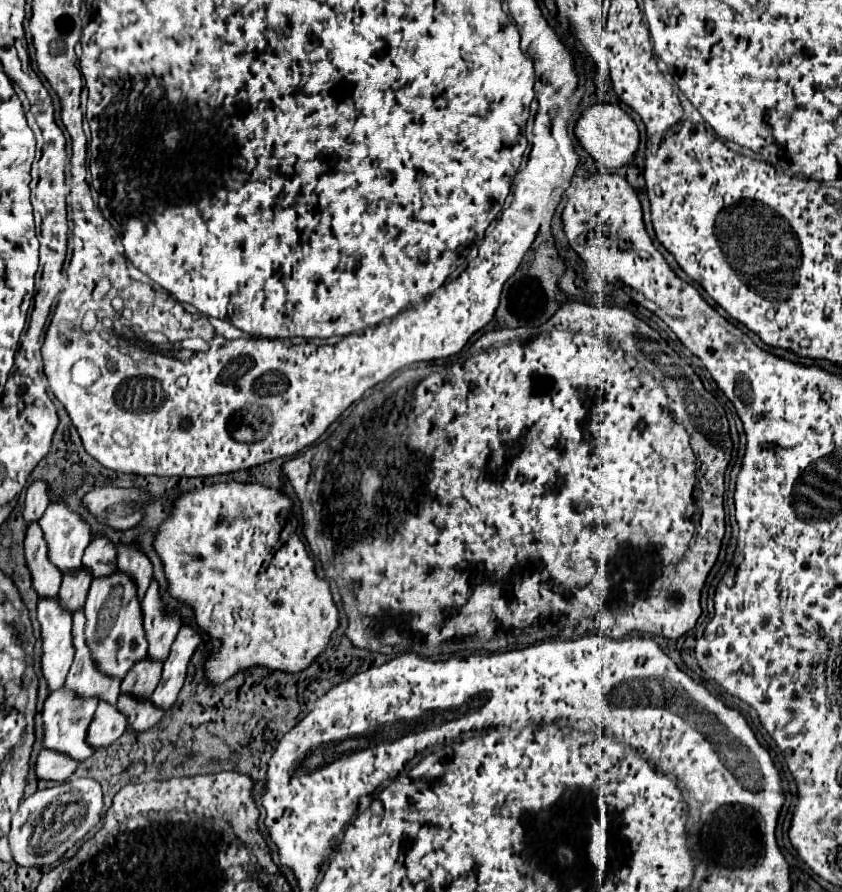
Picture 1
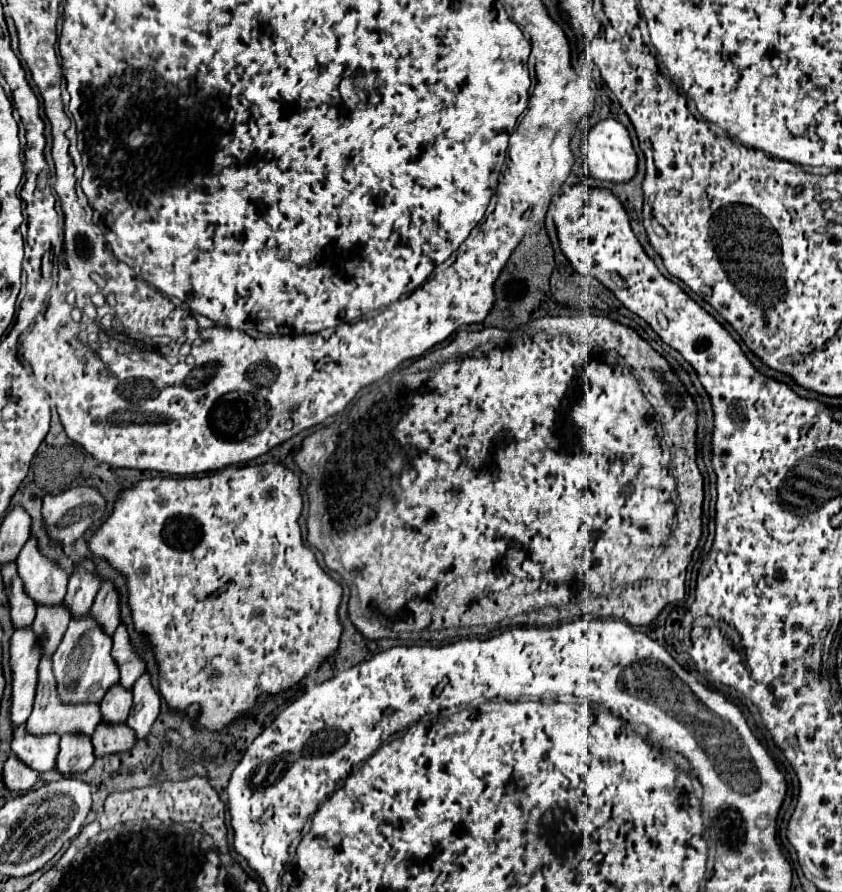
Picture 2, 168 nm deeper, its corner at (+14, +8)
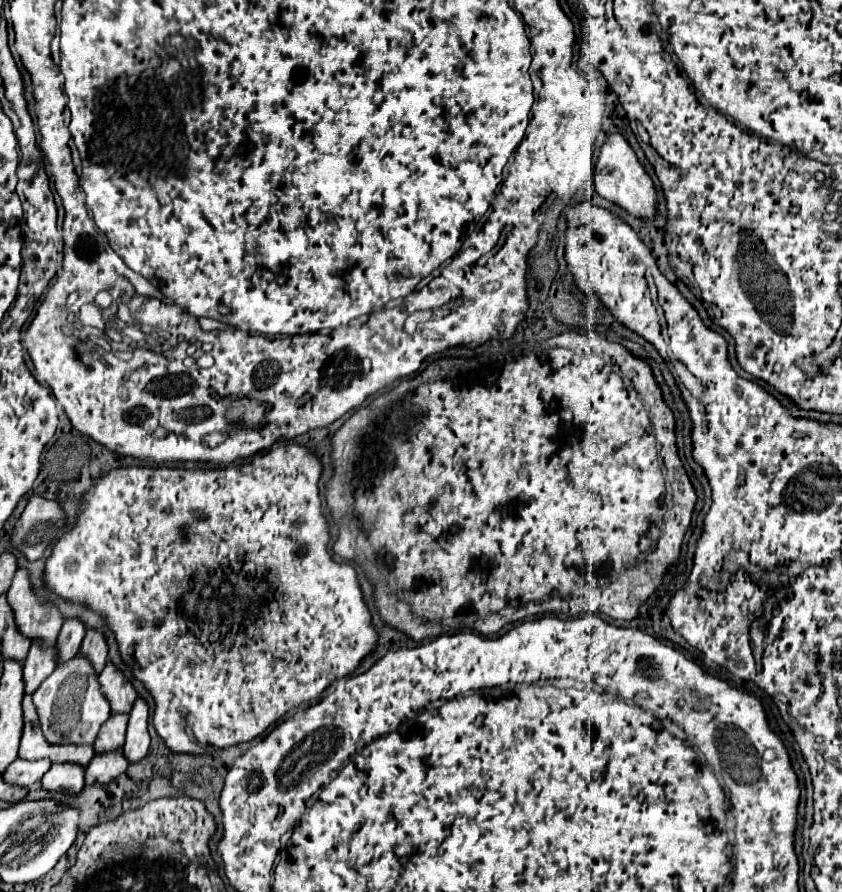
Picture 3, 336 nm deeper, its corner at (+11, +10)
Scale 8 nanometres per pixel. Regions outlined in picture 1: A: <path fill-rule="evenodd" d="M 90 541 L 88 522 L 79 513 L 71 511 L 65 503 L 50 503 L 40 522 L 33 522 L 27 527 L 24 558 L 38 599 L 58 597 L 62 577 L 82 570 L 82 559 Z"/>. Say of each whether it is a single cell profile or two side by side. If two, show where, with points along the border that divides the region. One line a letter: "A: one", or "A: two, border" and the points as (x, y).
A: two, border (38, 523), (46, 546), (46, 555), (63, 575)

